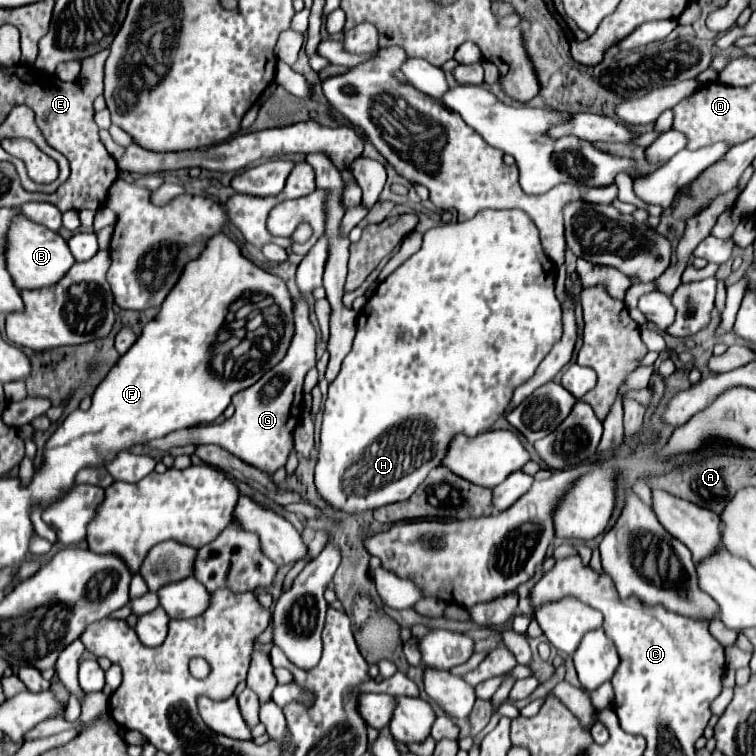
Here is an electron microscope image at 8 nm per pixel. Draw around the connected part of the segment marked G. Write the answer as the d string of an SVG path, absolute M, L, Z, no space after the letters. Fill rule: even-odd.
M303 300L295 302L295 336L293 342L285 354L285 358L271 368L259 382L255 382L251 388L241 390L233 396L235 414L221 424L207 424L197 428L185 428L169 432L163 438L145 442L147 448L163 450L167 452L173 446L185 446L185 444L217 444L239 460L245 460L247 464L265 470L267 474L275 474L279 468L285 466L289 452L293 450L293 430L301 418L301 402L303 402L303 378L305 374L315 368L315 342L317 332L309 320L309 308Z

